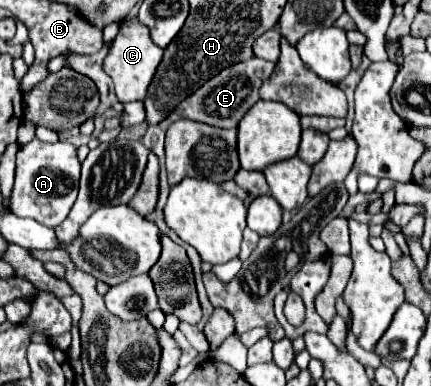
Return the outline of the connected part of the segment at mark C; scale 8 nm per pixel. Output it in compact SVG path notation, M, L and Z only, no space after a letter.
M134 18L132 22L122 22L120 32L104 60L104 70L114 80L116 96L122 104L146 98L148 86L154 78L154 72L156 72L160 60L162 60L162 50L152 42L148 30L138 22L138 18Z

